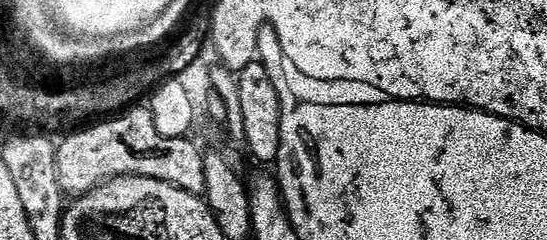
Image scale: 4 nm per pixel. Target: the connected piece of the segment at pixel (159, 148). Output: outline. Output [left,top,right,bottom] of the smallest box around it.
[59,106,194,193]

